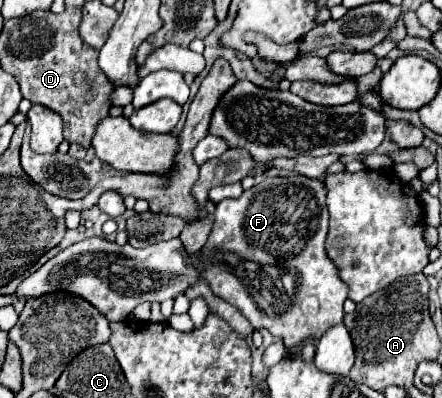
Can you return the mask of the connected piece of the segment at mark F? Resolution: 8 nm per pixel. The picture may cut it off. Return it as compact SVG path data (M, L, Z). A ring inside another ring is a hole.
M307 176L265 178L239 198L227 198L217 204L209 240L195 258L183 254L183 246L173 248L173 244L183 244L179 238L147 248L133 248L131 244L119 246L107 238L87 236L25 278L17 288L17 296L27 298L65 290L89 300L107 320L119 322L145 300L173 300L179 292L205 280L213 294L239 308L255 330L267 328L291 348L307 336L321 338L329 328L343 322L347 284L339 280L339 268L331 264L325 252L327 220L327 188L323 180ZM231 254L241 260L233 270ZM243 262L277 264L285 266L287 272L297 272L295 290L289 294L289 308L259 306L257 298L253 298L253 292L247 288L249 280L245 280Z

